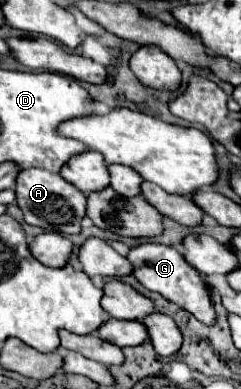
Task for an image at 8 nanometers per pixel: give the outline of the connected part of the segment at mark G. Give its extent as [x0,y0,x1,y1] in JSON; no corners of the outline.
[129,244,215,324]

